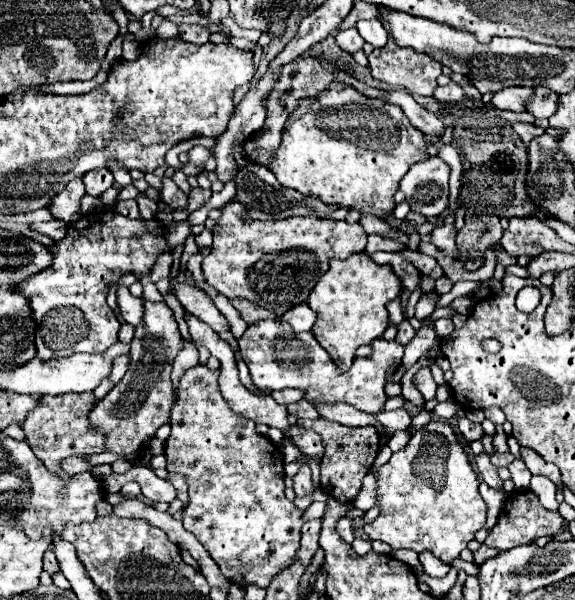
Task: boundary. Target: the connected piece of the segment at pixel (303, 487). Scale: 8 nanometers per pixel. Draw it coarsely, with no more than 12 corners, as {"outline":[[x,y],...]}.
{"outline":[[300,458],[302,468],[294,480],[296,496],[314,494],[306,458]]}

